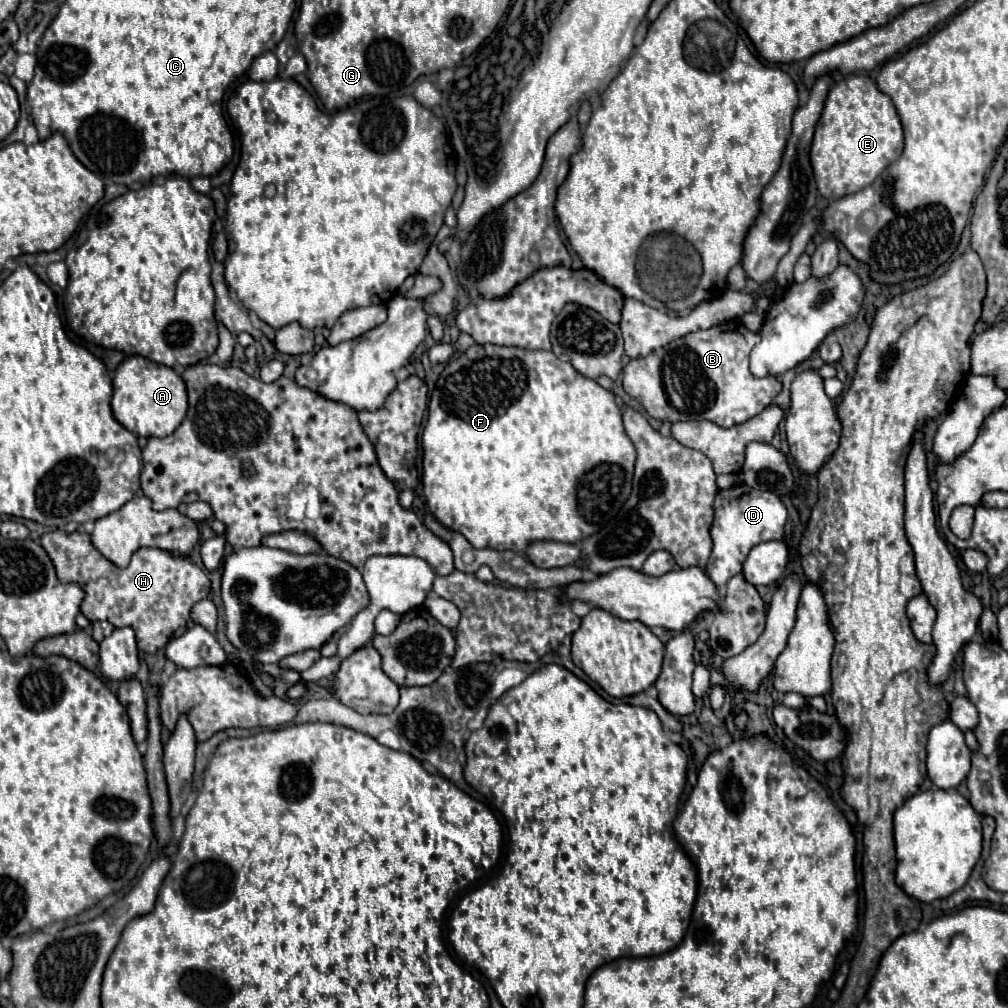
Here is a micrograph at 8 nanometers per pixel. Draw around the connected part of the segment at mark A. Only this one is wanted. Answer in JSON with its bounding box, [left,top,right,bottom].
[111,357,187,437]

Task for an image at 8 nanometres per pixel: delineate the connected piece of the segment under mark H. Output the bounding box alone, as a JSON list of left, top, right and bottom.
[41,531,211,653]

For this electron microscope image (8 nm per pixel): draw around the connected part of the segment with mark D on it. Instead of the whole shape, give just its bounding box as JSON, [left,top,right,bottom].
[705,485,787,587]

